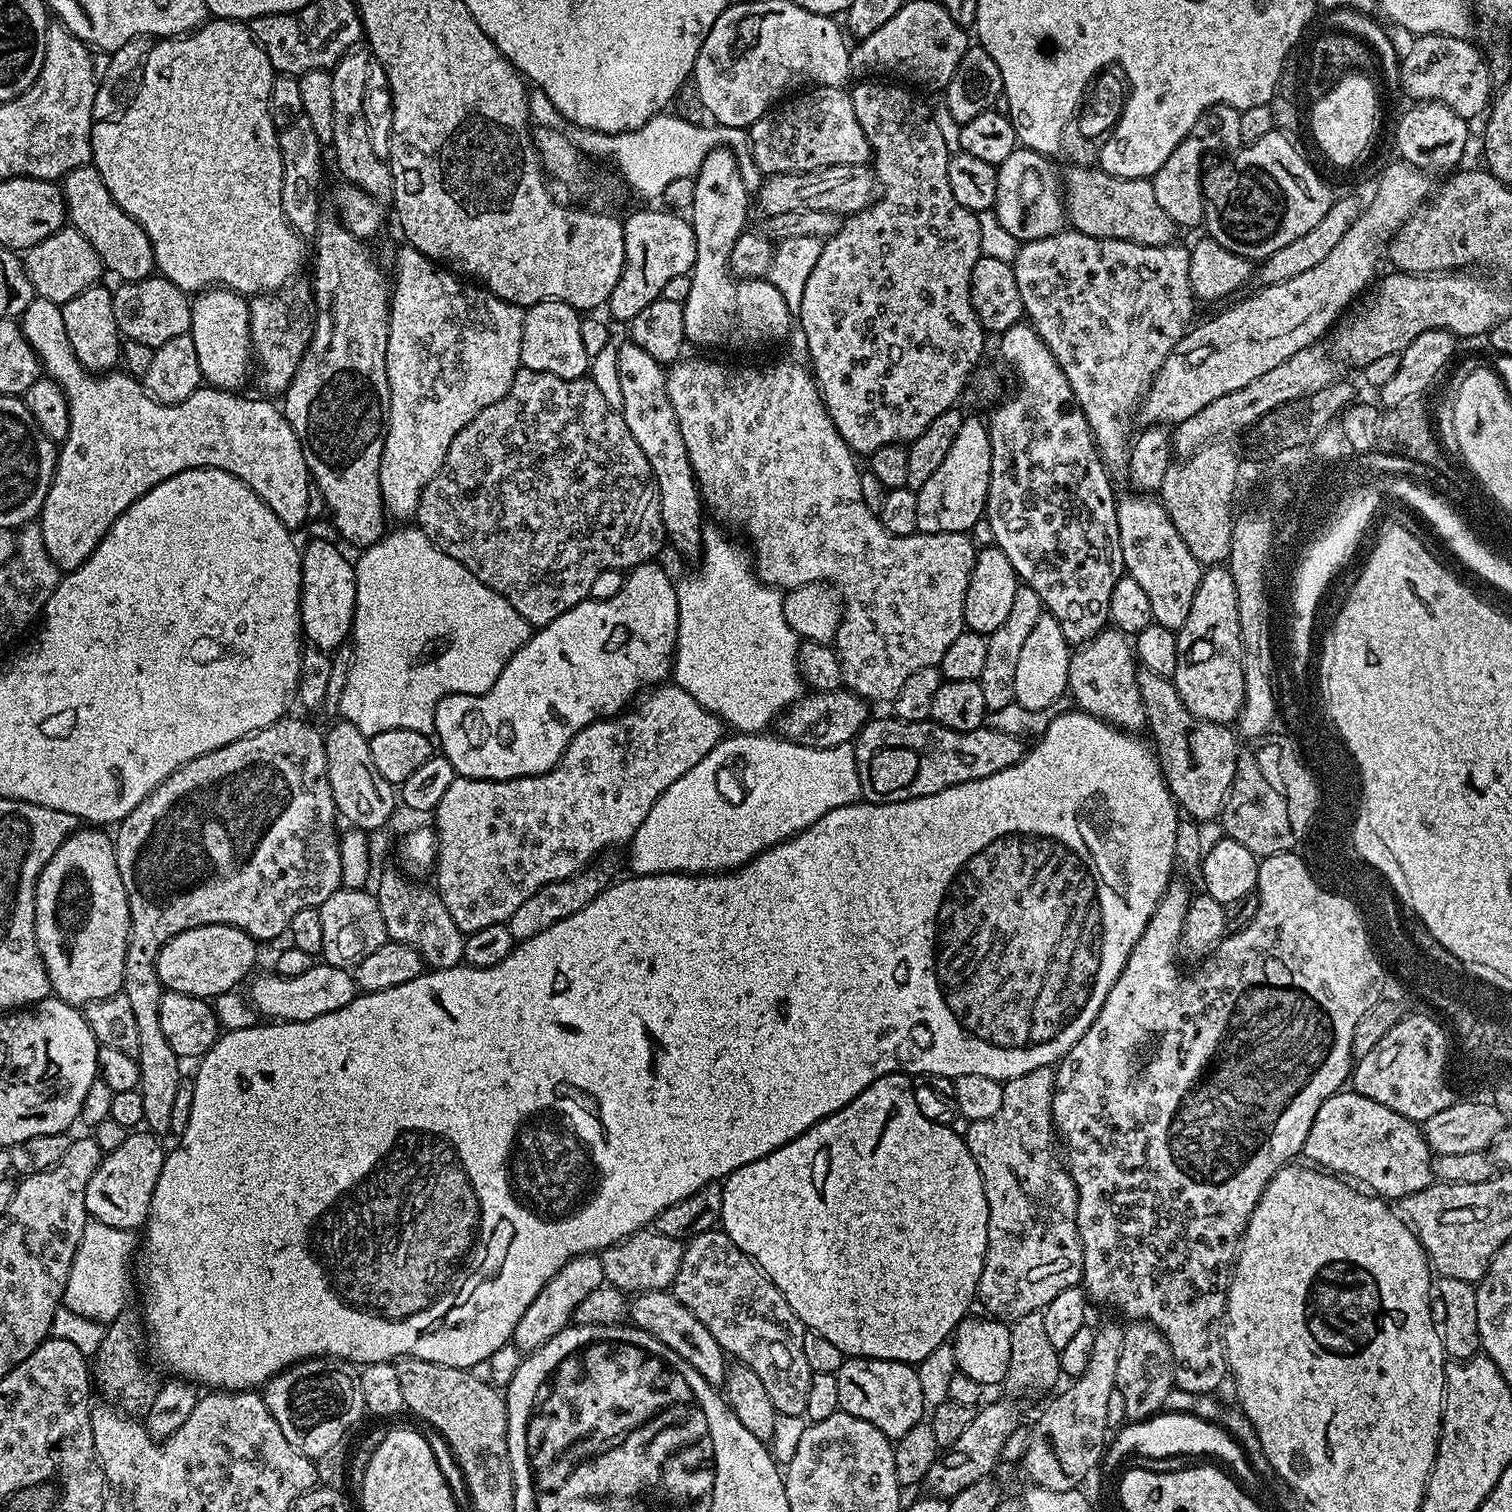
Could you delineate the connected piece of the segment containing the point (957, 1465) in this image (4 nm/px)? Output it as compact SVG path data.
M996 1400L988 1405L985 1403L973 1415L970 1426L966 1426L966 1431L958 1437L958 1442L951 1444L943 1454L937 1455L934 1466L930 1466L923 1481L931 1495L951 1498L966 1490L966 1486L972 1486L974 1482L993 1475L992 1467L995 1466L1004 1443L1016 1432L1016 1408L1011 1404L1013 1401L1008 1400Z

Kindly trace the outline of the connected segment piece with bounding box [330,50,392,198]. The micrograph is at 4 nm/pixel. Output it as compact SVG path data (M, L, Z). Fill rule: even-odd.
M367 51L347 52L330 70L332 81L330 90L334 101L334 134L331 151L336 151L336 164L345 181L357 184L366 194L377 198L388 198L392 194L391 167L376 153L372 145L372 136L368 133L368 116L364 113L364 95L368 92L368 75L374 72L374 64ZM384 163L384 164L383 164Z

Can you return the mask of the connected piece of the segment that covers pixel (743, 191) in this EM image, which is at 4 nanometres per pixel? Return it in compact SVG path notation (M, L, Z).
M724 147L713 148L708 156L708 176L699 177L698 199L690 212L698 235L696 261L690 273L690 292L683 302L686 322L684 335L689 345L697 344L700 348L760 348L763 344L787 338L788 331L794 328L794 312L788 307L786 298L782 298L780 291L772 285L771 279L745 280L730 274L728 263L734 242L746 231L747 224L744 223L748 220L748 188L744 185L744 176L740 173L740 164L735 154Z

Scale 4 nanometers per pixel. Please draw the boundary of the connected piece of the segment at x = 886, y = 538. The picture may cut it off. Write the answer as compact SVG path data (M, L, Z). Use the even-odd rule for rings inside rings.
M681 358L667 369L666 390L670 406L674 406L678 430L682 430L682 442L686 442L686 454L690 458L692 473L696 475L703 507L707 511L709 508L713 518L721 520L716 521L721 525L741 524L744 527L744 532L752 543L750 556L754 561L756 576L764 584L787 590L821 583L835 589L842 601L842 619L836 631L834 647L836 657L840 659L840 679L843 687L869 702L875 700L891 702L898 694L898 690L902 690L902 682L906 682L906 678L910 678L914 670L937 667L942 654L946 654L946 646L950 646L950 642L954 642L954 638L958 638L958 634L965 631L966 586L974 568L978 548L977 545L972 545L973 537L963 532L917 532L914 536L895 536L884 529L879 515L872 512L870 506L866 506L866 502L862 502L861 465L856 465L857 457L842 438L842 434L838 434L826 410L813 373L805 365L804 368L792 360L764 364L761 368L731 368L728 364L711 364L708 360Z

